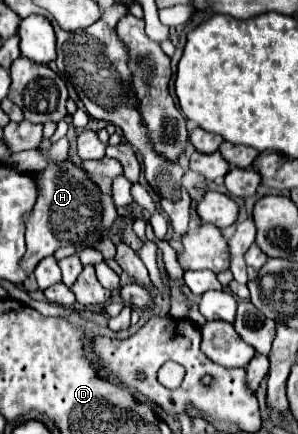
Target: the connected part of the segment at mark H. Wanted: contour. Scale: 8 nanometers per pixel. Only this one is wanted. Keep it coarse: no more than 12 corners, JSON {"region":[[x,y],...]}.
{"region":[[71,161],[37,173],[29,275],[71,241],[93,247],[117,219]]}

